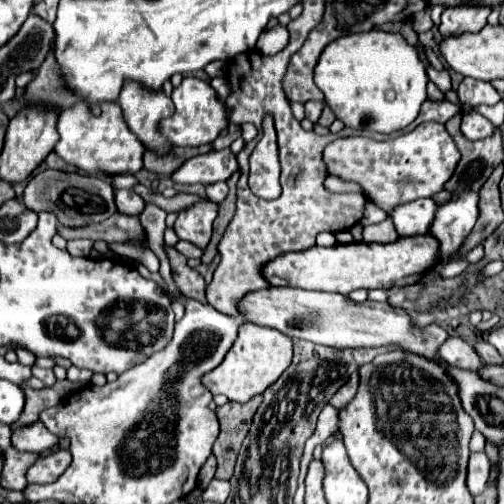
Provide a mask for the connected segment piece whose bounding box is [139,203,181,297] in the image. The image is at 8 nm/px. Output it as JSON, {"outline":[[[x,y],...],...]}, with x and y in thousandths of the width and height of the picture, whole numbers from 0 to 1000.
{"outline":[[[296,403],[288,407],[284,423],[276,427],[280,446],[284,446],[288,462],[292,462],[292,486],[296,486],[296,494],[315,510],[315,518],[319,518],[315,542],[319,542],[319,550],[331,558],[335,581],[347,585],[347,589],[355,589],[359,581],[351,581],[351,569],[347,569],[347,562],[343,562],[339,530],[335,530],[335,510],[331,510],[327,478],[323,478],[323,462],[327,462],[327,431],[331,431],[331,423],[327,423],[323,415],[315,415],[312,407],[296,407]]]}

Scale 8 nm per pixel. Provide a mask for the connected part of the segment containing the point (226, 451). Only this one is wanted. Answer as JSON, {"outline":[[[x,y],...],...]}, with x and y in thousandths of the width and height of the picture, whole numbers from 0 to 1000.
{"outline":[[[506,784],[490,800],[454,796],[431,808],[431,827],[438,843],[438,859],[423,883],[423,903],[431,907],[431,950],[458,950],[478,875],[490,867],[494,847],[502,839],[502,823],[518,796],[522,784]]]}

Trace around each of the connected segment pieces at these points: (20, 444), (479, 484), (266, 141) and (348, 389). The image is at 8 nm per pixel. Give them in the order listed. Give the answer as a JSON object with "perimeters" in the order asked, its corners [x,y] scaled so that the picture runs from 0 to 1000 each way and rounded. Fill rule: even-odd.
{"perimeters":[[[[69,835],[62,843],[42,843],[26,855],[22,879],[34,895],[65,895],[81,899],[89,891],[101,891],[113,883],[113,867],[93,855],[93,847],[81,835]]],[[[962,895],[954,899],[935,899],[931,911],[931,931],[927,931],[927,966],[938,982],[950,982],[970,950],[970,935],[974,935],[974,915],[966,907]]],[[[538,232],[522,240],[522,272],[494,312],[494,375],[518,395],[550,395],[558,387],[554,367],[554,296]]],[[[700,740],[700,748],[692,748],[692,756],[657,788],[653,800],[665,812],[685,812],[692,804],[692,796],[704,788],[708,772],[712,772],[712,740]]]]}

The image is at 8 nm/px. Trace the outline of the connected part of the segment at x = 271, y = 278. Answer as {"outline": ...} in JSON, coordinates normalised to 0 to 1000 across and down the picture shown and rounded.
{"outline":[[[792,470],[780,482],[688,482],[661,490],[621,486],[605,498],[562,502],[542,518],[526,522],[518,542],[526,558],[542,569],[573,565],[613,577],[669,577],[696,581],[704,573],[776,573],[796,565],[823,562],[851,530],[871,518],[871,486],[863,470]]]}

